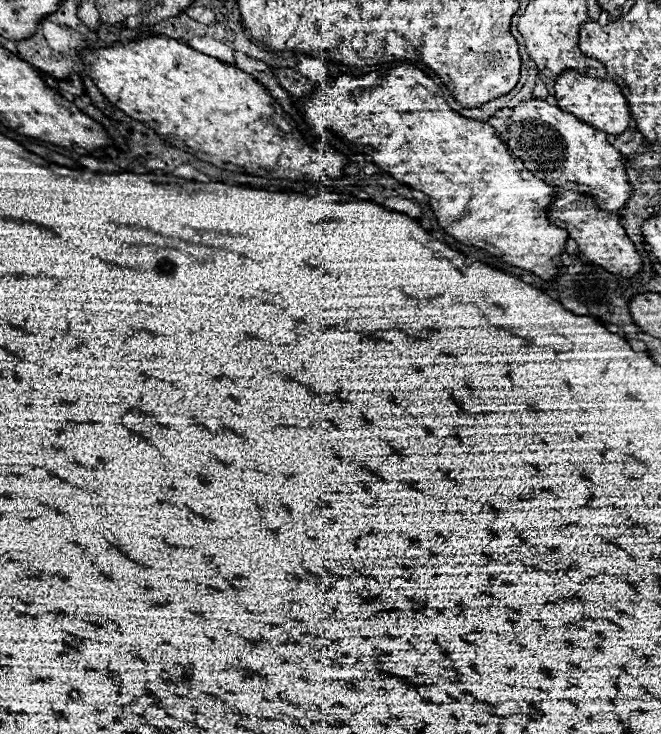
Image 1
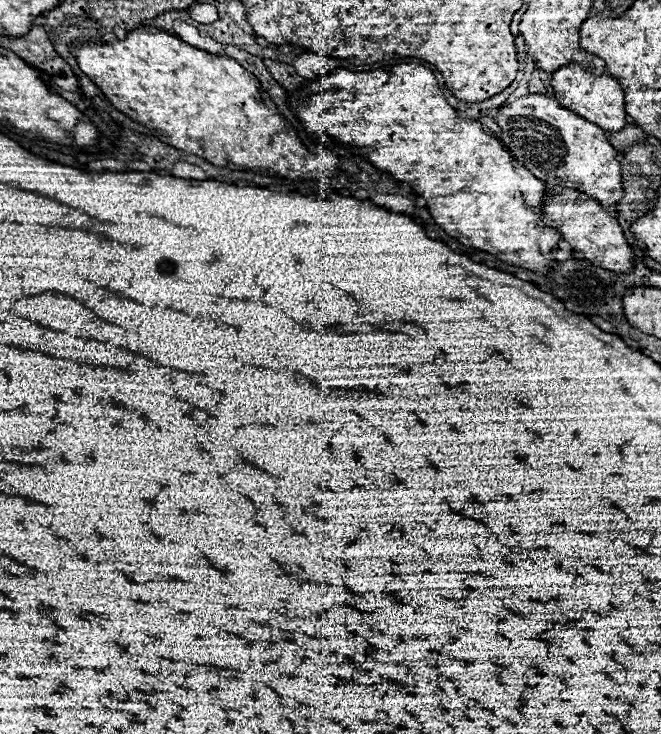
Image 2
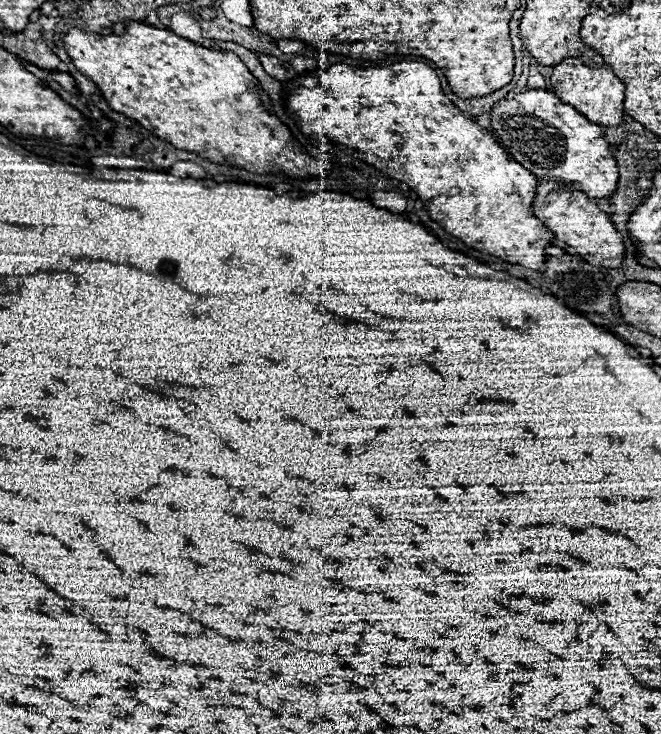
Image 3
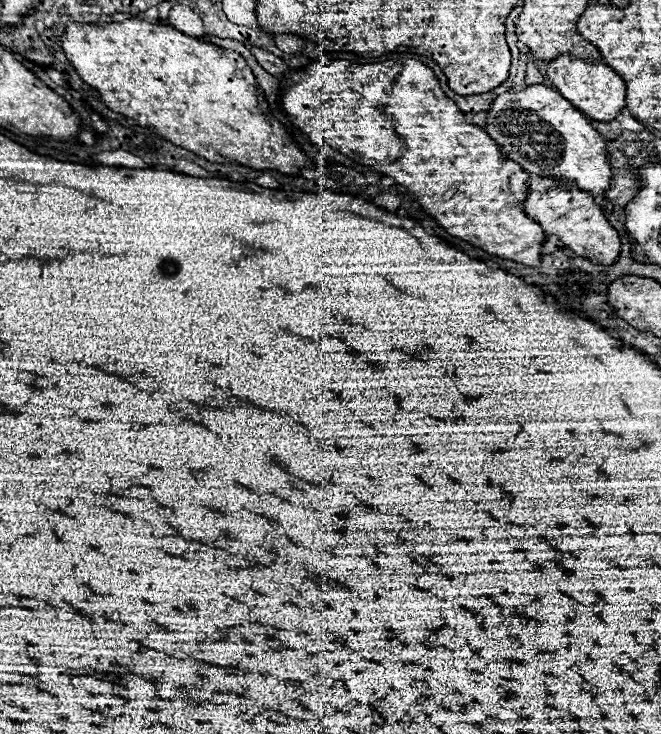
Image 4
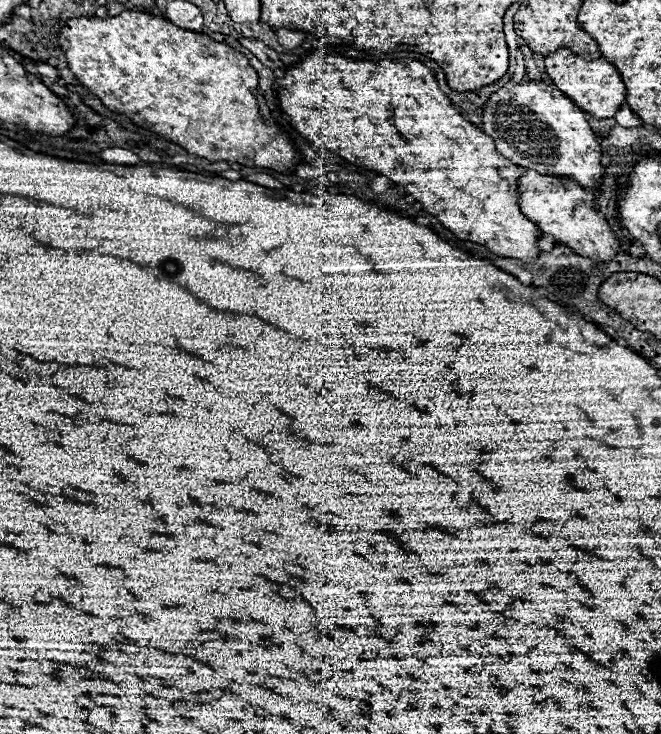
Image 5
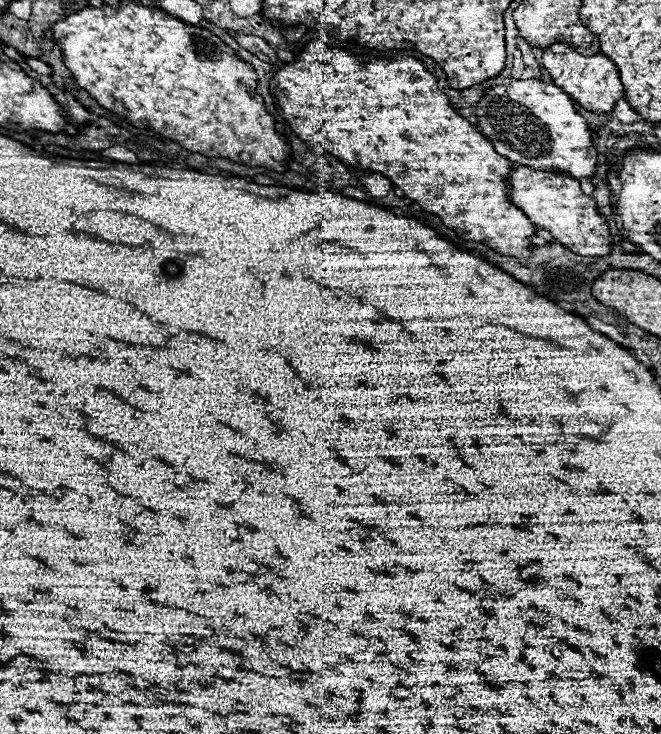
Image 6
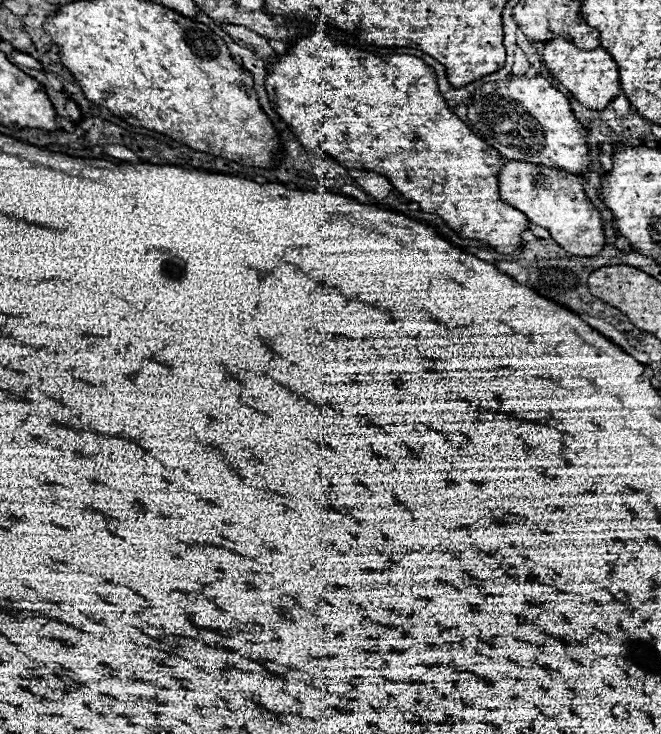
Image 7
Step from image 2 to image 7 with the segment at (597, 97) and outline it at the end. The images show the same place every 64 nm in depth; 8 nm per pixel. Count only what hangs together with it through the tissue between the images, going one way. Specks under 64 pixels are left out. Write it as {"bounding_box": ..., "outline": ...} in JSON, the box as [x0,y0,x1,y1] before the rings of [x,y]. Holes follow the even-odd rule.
{"bounding_box":[542,36,620,110],"outline":[[[564,36],[552,38],[548,44],[544,44],[542,58],[548,66],[548,70],[558,78],[558,82],[584,106],[592,110],[604,110],[618,94],[620,94],[620,76],[618,66],[612,60],[612,56],[606,54],[604,48],[594,50],[580,50]]]}

